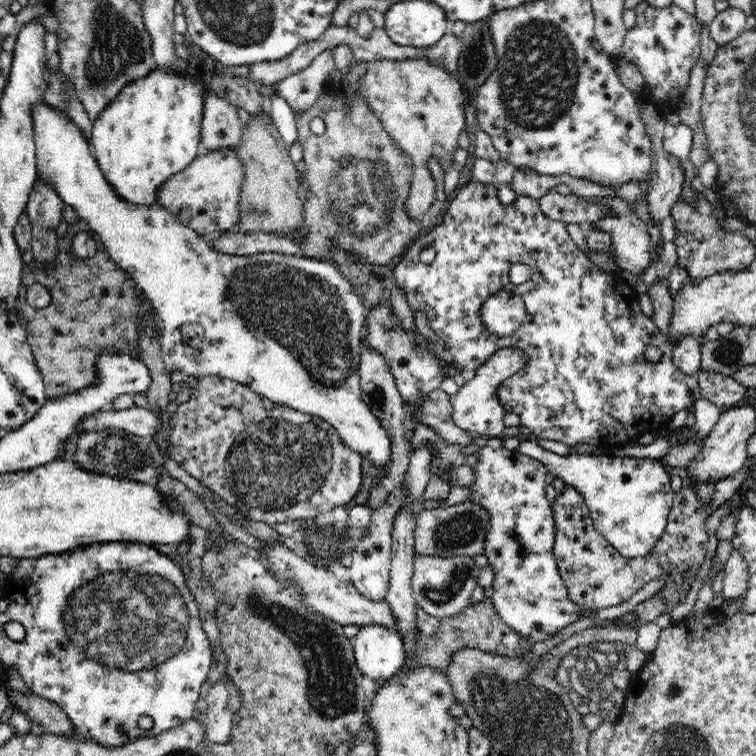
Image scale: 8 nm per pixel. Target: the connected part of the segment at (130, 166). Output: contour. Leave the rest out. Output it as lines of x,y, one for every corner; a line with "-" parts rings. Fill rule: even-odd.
172,68
151,69
146,76
139,77
138,80
126,84
126,86
120,90
118,96
116,96
114,100
112,100
100,114
98,114
98,118
93,120
91,139
89,142
94,158
97,160
98,166
101,168
106,180
109,181
110,186
118,194
118,197
124,198
124,201
129,201
132,204
154,205
155,203
158,203
158,188
160,188
170,176
184,170
184,168
194,160
196,154
198,154
198,144
201,139
202,115
205,108
205,96
208,95
208,88
206,88
206,92
204,92
204,84
202,84
202,80
192,80
192,78
190,78
190,80
184,80
184,76
176,76
176,73
182,72
177,72
177,70
172,70

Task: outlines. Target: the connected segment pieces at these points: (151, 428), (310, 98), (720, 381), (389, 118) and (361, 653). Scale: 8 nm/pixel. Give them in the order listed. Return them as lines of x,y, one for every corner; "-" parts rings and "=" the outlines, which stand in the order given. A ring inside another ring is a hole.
131,406
125,410
112,411
108,408
92,412
90,416
82,416
78,428
74,428
72,436
62,446
60,458
71,458
77,451
77,438
79,434
89,430
102,430
103,428
118,428
142,438
150,438
162,432
163,423
148,408
=
326,49
316,56
304,70
269,86
263,82
258,82
257,86
266,96
274,94
284,98
292,110
298,112
299,109
310,108
314,104
318,94
322,92
325,79
334,68
332,49
=
700,368
695,375
702,396
723,409
736,406
746,396
746,391
749,389
731,376
719,375
714,371
=
426,58
374,60
368,61
357,92
361,92
386,132
390,132
394,144
410,158
413,169
412,192
404,209
410,219
423,218
424,212
428,211
436,198
435,182
429,171
428,160
433,156
438,159
443,171
448,170
454,164
458,136
465,130
464,94
458,79
454,73
=
362,625
352,639
355,661
364,677
386,681
405,664
405,643
399,630

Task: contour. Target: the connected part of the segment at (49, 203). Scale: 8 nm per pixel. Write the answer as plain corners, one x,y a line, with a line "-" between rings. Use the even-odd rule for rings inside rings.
34,183
25,211
32,223
30,247
34,262
54,262
58,240
56,230
64,222
65,206
50,183

